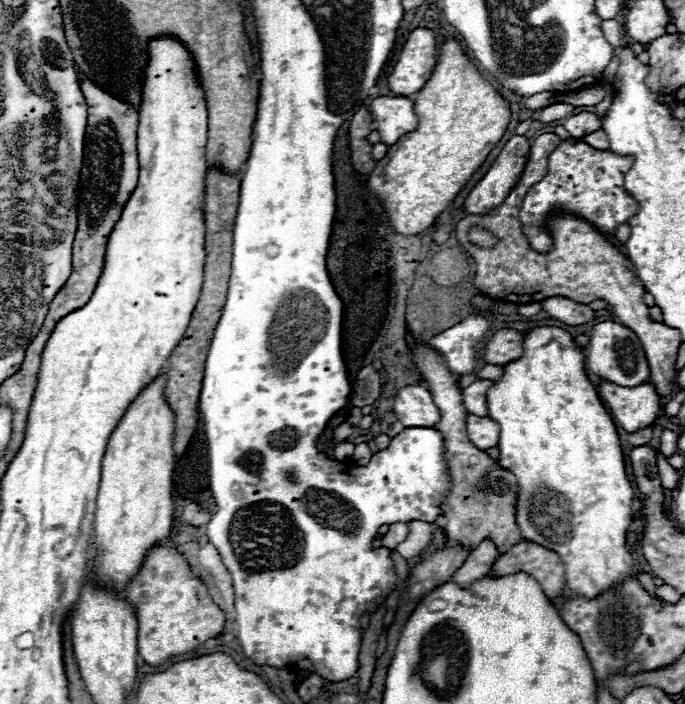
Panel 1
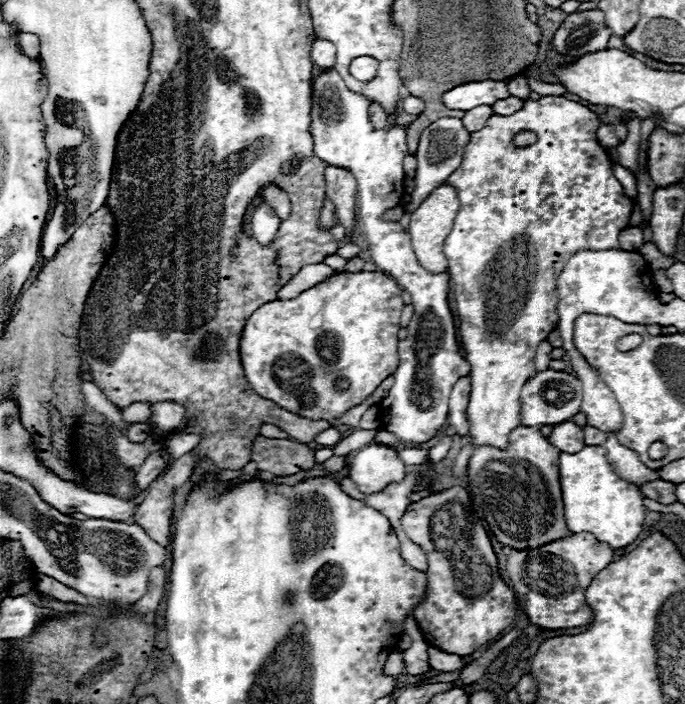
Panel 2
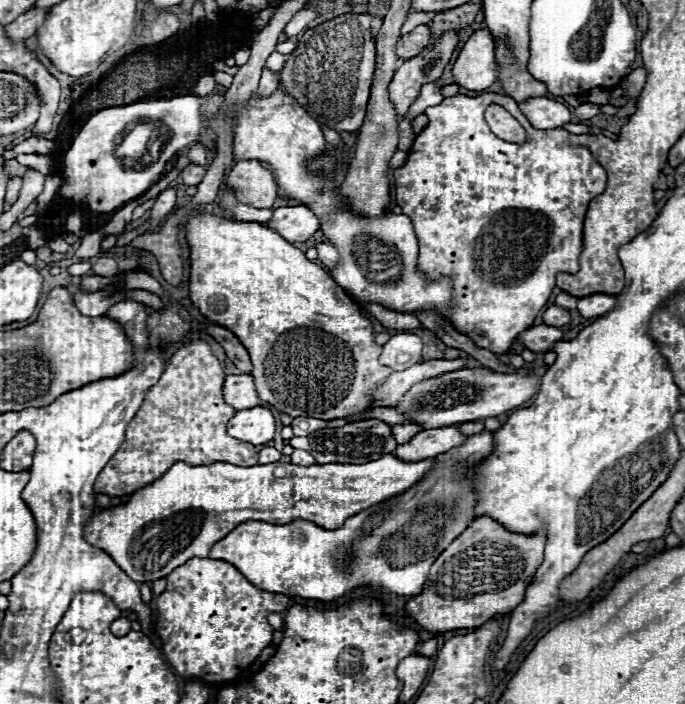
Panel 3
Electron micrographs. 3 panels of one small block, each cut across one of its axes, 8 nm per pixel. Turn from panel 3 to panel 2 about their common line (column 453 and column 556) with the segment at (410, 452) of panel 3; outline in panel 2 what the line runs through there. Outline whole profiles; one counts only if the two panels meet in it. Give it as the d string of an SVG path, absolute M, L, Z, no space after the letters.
M564 422L564 424L558 424L548 442L558 448L560 452L568 452L568 454L576 454L584 448L584 440L582 440L582 430L580 426L576 426L574 422Z

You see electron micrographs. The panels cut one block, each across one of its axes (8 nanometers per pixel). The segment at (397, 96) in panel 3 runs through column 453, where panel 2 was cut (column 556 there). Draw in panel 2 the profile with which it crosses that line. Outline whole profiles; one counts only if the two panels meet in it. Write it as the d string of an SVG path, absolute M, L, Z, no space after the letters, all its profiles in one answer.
M572 12L556 30L552 46L564 60L576 62L590 52L606 50L610 36L612 30L604 22L604 12Z

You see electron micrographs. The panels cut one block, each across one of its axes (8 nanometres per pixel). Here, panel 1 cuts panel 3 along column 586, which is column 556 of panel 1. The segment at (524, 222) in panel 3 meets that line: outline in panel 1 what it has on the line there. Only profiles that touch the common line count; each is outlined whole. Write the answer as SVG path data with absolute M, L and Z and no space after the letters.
M560 142L560 146L550 154L546 176L528 190L520 208L520 222L526 224L524 234L528 236L532 248L540 252L550 250L550 236L548 232L540 230L538 224L542 216L552 210L566 210L578 214L592 222L604 236L614 234L618 224L628 222L628 218L638 212L638 202L624 188L624 176L632 168L632 164L634 156L620 156L610 150L596 150L586 142Z

